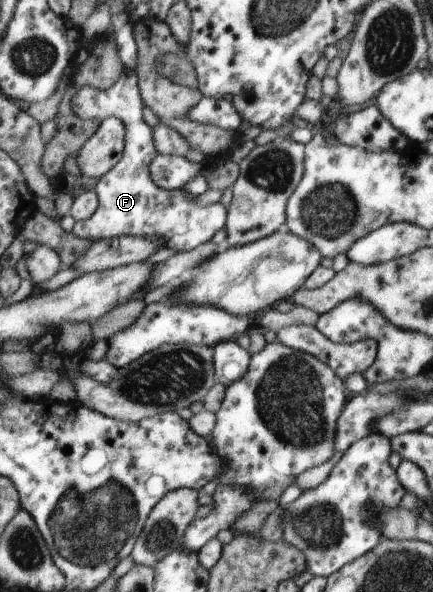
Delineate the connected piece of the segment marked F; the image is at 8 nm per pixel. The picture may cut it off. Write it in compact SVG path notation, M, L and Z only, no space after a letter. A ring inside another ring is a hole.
M132 69L122 72L122 76L112 88L100 89L86 86L72 96L73 111L82 120L105 119L114 115L126 125L125 147L122 158L100 177L94 192L100 197L100 206L90 219L76 221L72 234L93 242L98 239L110 239L116 236L160 236L164 248L178 252L188 252L211 240L212 236L227 223L228 210L222 203L202 206L194 202L194 195L186 190L162 190L154 184L150 176L150 163L156 158L157 147L154 144L153 129L144 121L137 72Z

